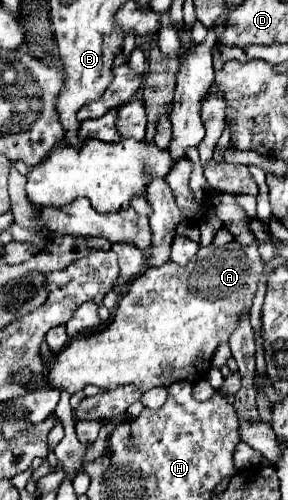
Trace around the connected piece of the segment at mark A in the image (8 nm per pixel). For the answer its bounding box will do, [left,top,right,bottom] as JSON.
[43,242,265,392]

